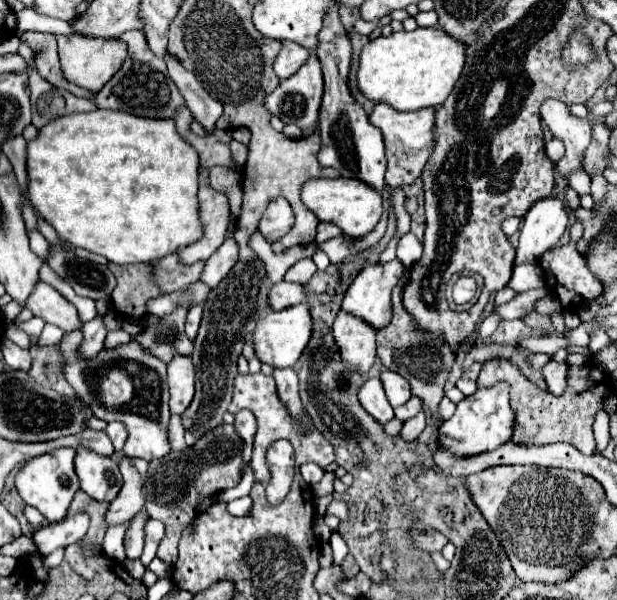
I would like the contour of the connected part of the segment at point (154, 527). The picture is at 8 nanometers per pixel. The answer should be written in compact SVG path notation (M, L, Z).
M150 519L148 525L146 525L146 547L144 547L144 553L140 557L140 561L142 561L144 567L148 567L148 563L156 557L156 549L158 549L158 545L160 545L160 541L162 541L164 535L166 535L164 523Z

